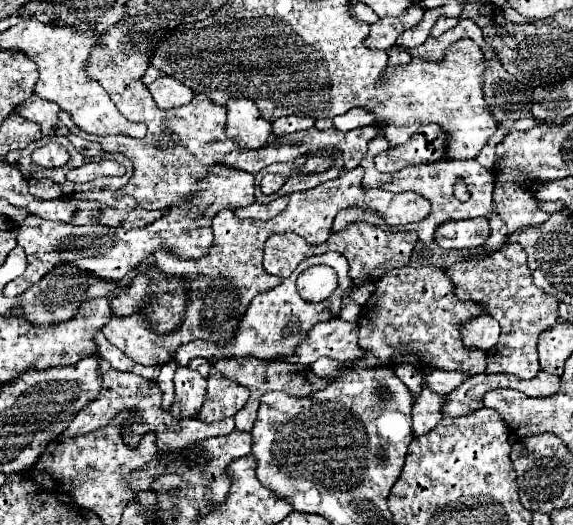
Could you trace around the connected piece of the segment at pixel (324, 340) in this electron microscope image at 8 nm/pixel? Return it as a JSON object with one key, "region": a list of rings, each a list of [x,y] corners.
{"region":[[[340,317],[318,323],[310,329],[304,341],[296,347],[294,355],[278,357],[286,363],[312,365],[320,357],[330,357],[346,365],[354,365],[364,357],[364,349],[358,345],[358,323],[348,323]]]}

